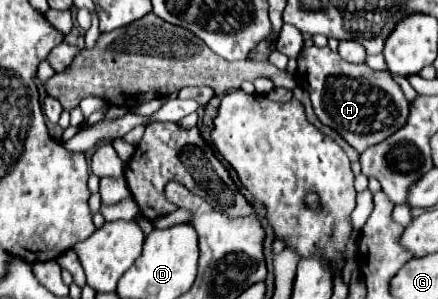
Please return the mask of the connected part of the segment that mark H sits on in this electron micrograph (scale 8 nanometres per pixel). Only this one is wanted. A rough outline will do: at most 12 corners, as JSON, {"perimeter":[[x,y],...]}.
{"perimeter":[[303,48],[295,78],[357,152],[405,126],[389,70]]}

